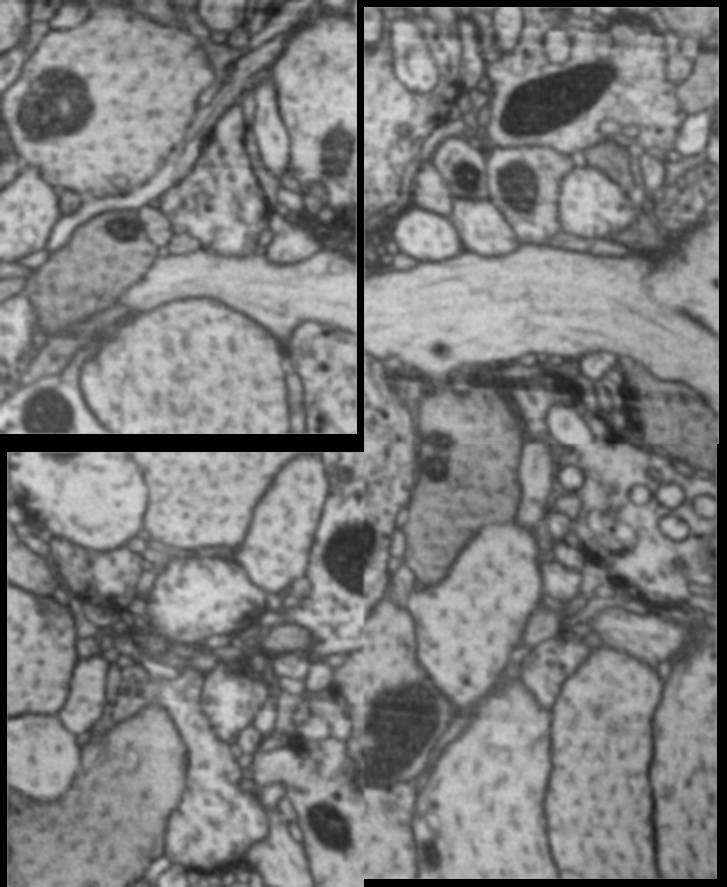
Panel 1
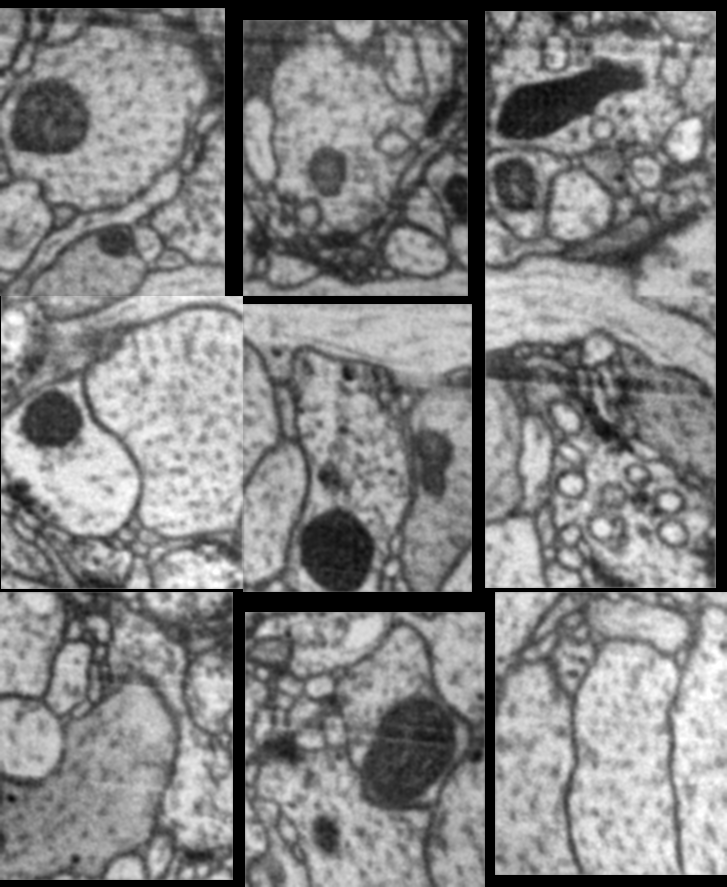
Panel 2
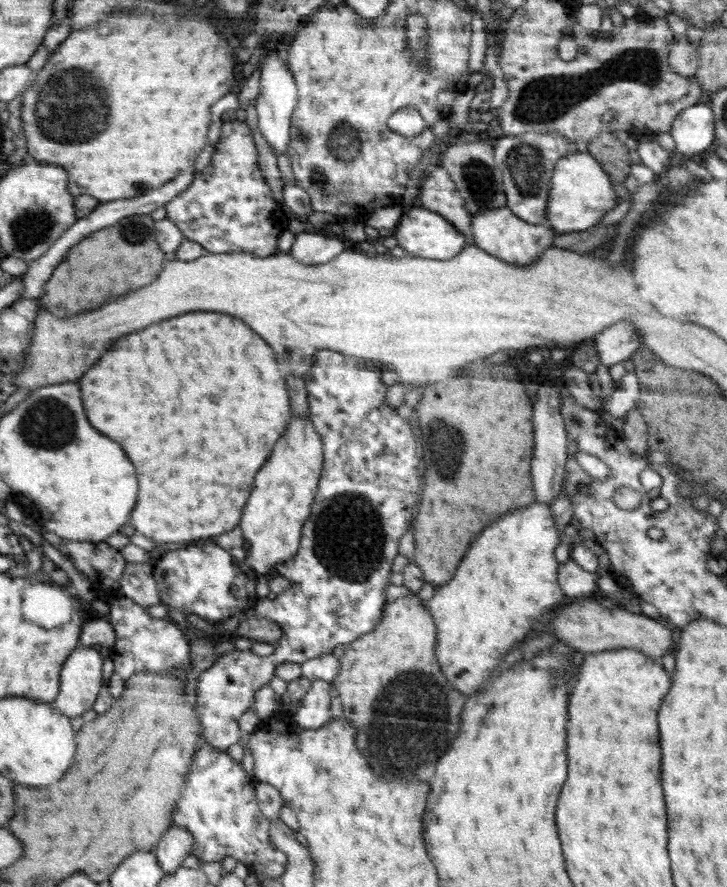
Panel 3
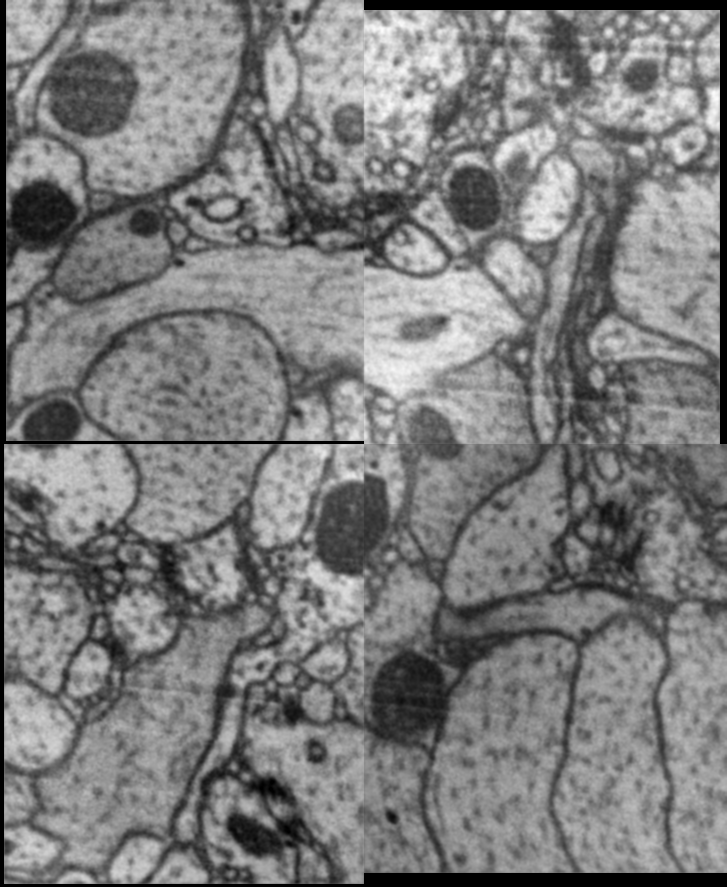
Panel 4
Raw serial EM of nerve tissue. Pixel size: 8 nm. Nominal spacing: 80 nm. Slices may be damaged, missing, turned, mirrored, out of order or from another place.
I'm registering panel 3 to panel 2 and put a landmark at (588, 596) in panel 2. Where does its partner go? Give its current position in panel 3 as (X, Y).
(578, 609)

